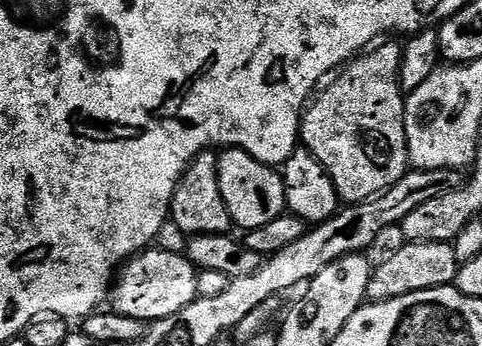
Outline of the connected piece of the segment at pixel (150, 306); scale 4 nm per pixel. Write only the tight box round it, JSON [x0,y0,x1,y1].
[108,249,198,325]

